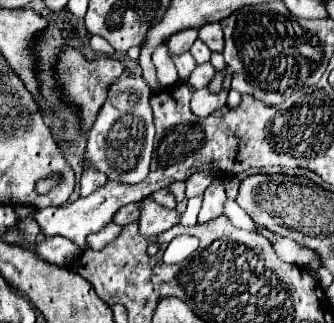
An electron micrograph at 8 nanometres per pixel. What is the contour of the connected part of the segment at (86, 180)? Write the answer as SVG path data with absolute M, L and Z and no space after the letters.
M89 160L83 164L83 176L81 176L81 196L89 196L93 190L97 190L101 184L107 182L107 176L93 168Z

